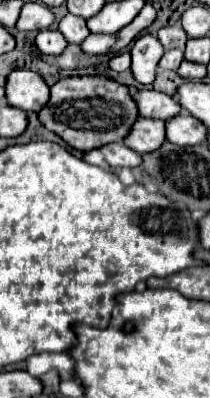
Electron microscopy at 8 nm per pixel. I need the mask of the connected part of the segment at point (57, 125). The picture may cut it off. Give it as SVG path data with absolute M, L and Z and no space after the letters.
M96 74L58 80L50 88L50 104L40 110L38 118L48 130L56 132L72 148L88 152L104 144L124 140L130 134L134 122L140 118L140 114L128 86L118 84L108 76Z

